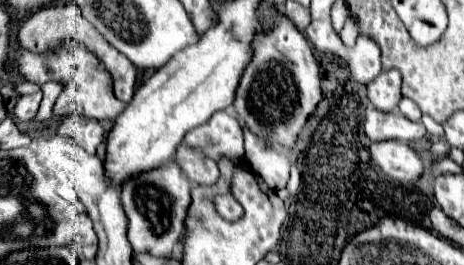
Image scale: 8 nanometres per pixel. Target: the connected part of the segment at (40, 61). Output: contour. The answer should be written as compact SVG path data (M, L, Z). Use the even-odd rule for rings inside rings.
M72 41L66 49L58 51L58 53L50 53L50 55L36 55L30 53L24 47L18 47L18 67L16 71L28 79L34 81L38 85L46 83L46 81L62 81L64 83L64 91L60 93L60 97L56 99L54 105L54 115L84 115L84 117L92 117L98 121L110 119L114 121L126 107L126 103L118 101L112 93L112 79L108 75L108 71L100 65L100 61L78 41Z

